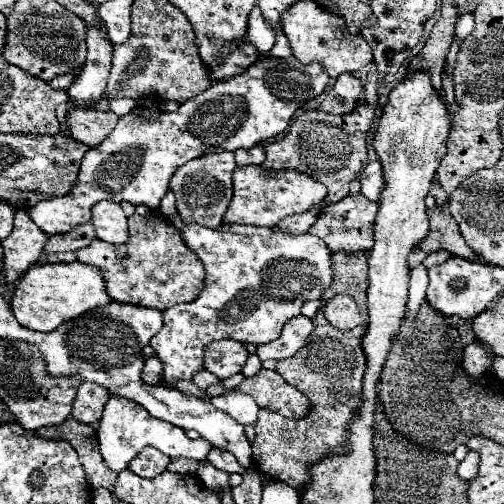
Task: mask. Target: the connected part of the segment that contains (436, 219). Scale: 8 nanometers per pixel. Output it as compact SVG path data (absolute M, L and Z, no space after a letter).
M444 203L442 207L428 209L426 213L430 219L430 231L428 231L424 243L420 243L420 247L412 253L412 259L408 259L410 267L418 267L426 255L430 255L438 249L444 249L454 257L484 263L484 259L480 259L464 241L460 229L458 229L458 223L454 221L454 217L448 211L448 203Z

